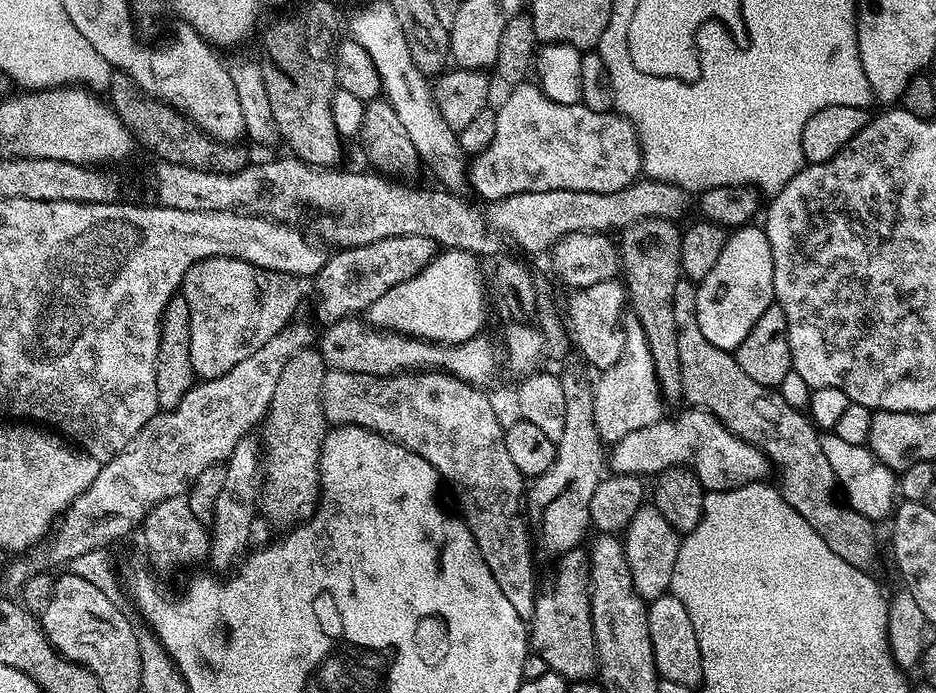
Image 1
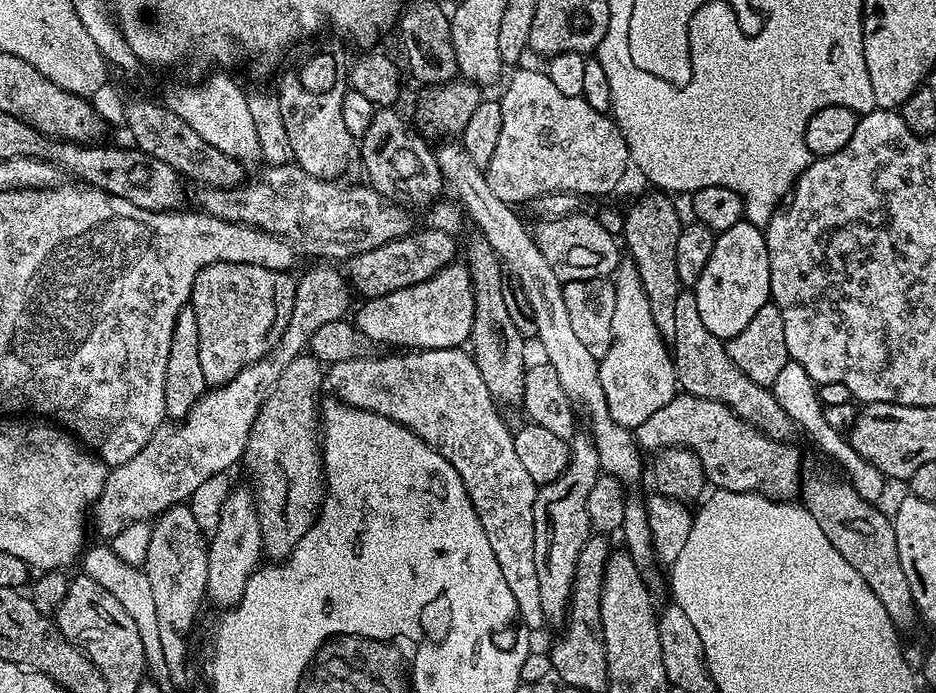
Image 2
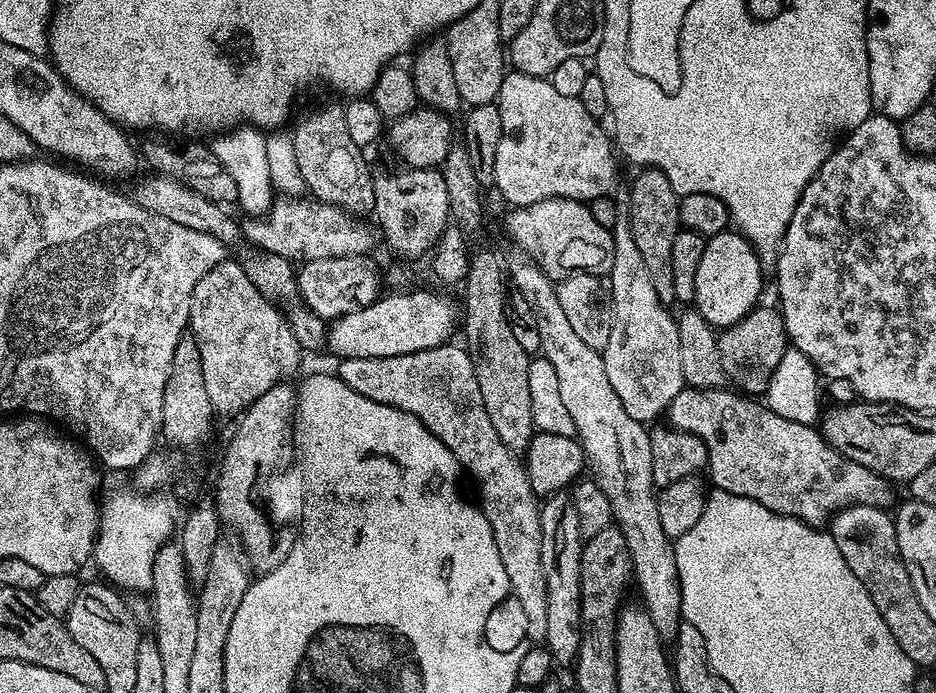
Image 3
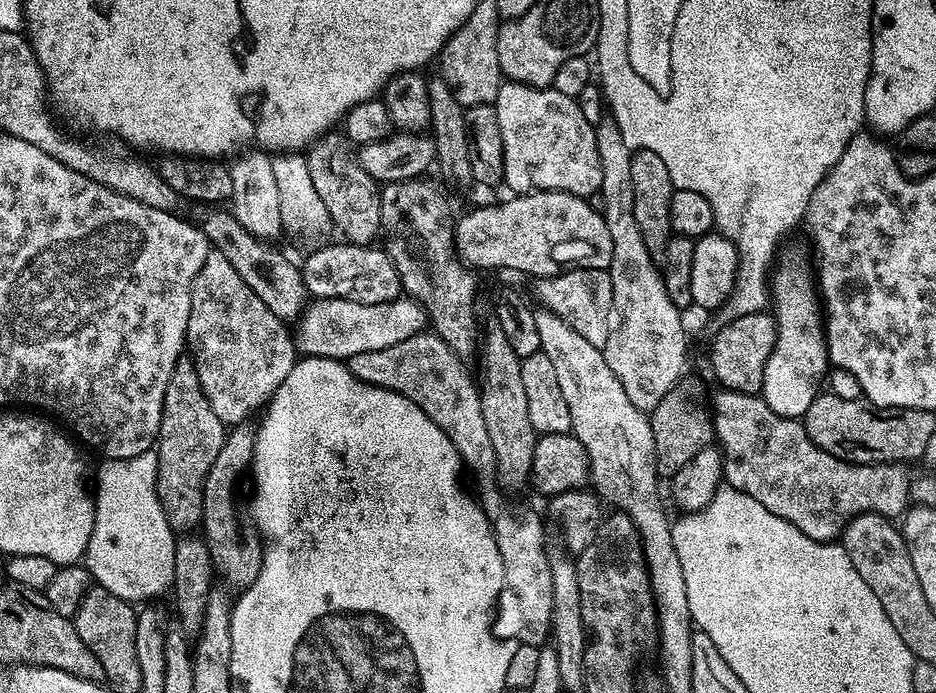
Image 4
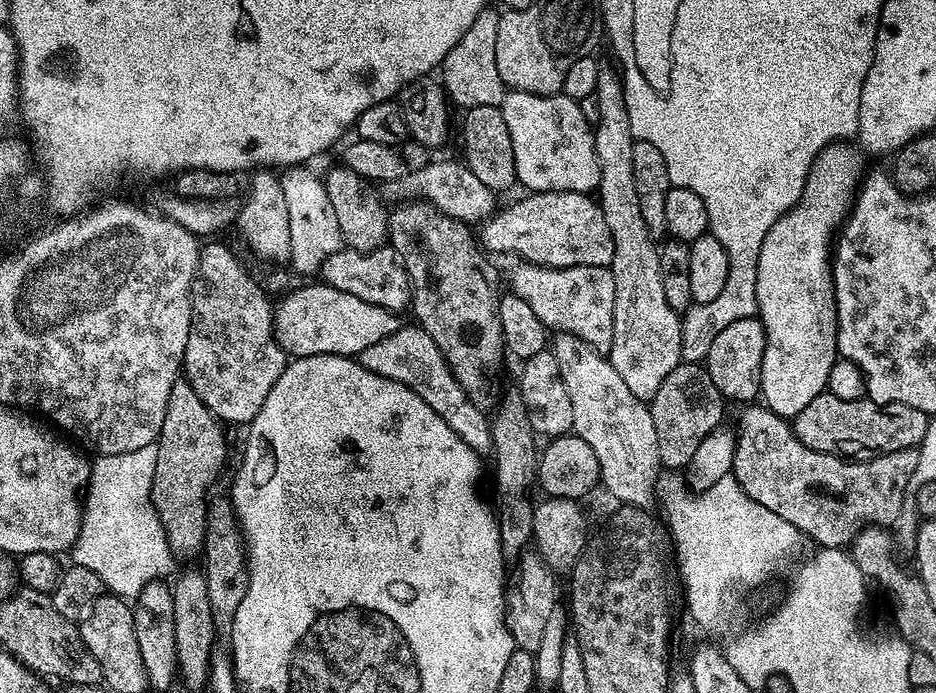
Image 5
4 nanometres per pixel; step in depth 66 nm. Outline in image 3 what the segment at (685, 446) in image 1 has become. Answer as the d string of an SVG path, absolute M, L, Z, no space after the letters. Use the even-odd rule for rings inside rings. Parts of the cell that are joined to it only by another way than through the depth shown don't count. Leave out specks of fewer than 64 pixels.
M685 386L681 392L674 394L674 398L670 402L668 411L666 413L667 423L675 428L678 432L689 432L695 436L700 436L702 442L706 446L706 454L708 455L708 462L706 465L706 476L716 483L715 487L721 492L729 492L735 496L742 498L750 498L757 500L762 506L766 506L766 510L774 510L783 516L792 516L796 520L800 520L804 524L813 526L824 526L831 521L833 515L842 511L844 508L849 508L855 504L865 504L866 506L874 506L875 508L887 509L888 503L892 500L893 485L884 476L878 475L874 470L870 470L866 466L858 466L858 462L854 462L850 458L846 458L838 450L834 450L830 445L825 444L824 437L820 435L819 431L813 425L803 424L802 422L790 422L790 418L782 418L778 414L774 414L763 403L760 404L759 399L749 398L747 395L741 394L739 391L731 390L727 392L723 386L714 388L690 388Z

